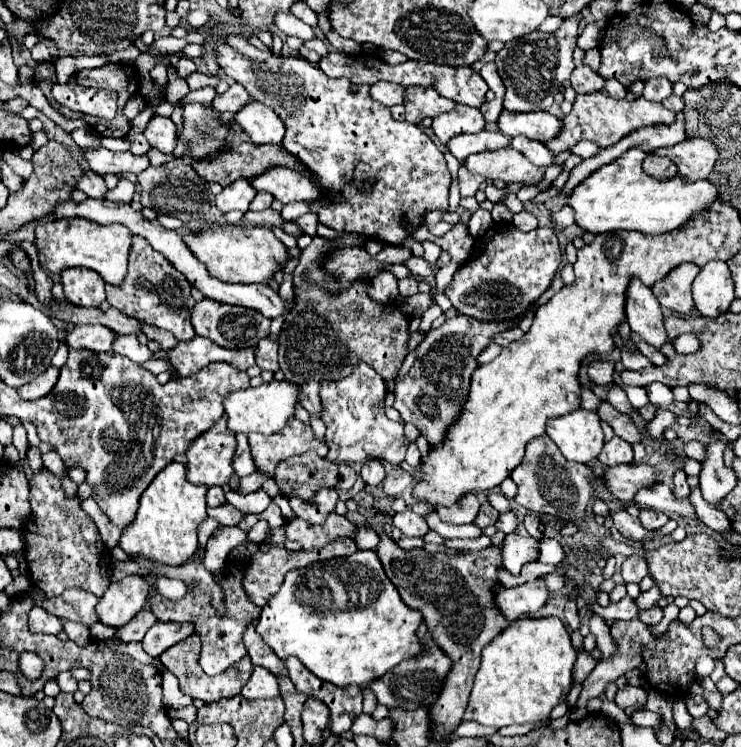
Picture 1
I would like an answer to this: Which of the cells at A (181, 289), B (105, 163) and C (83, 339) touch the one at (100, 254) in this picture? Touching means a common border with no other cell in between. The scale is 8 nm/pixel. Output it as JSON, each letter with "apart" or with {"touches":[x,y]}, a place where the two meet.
{"A":{"touches":[126,265]},"B":"apart","C":"apart"}

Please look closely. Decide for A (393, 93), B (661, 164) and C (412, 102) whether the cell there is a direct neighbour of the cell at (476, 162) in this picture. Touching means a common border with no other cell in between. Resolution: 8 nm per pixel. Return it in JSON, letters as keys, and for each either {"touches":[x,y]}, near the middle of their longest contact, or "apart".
{"A":"apart","B":"apart","C":"apart"}

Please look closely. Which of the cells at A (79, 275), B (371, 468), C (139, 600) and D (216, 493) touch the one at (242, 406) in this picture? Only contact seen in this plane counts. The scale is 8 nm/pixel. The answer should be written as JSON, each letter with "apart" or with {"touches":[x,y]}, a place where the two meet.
{"A":"apart","B":"apart","C":"apart","D":"apart"}

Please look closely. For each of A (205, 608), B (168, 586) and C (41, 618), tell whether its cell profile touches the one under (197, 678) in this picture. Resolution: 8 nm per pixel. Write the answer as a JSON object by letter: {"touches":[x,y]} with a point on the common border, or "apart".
{"A":{"touches":[203,669]},"B":"apart","C":"apart"}

